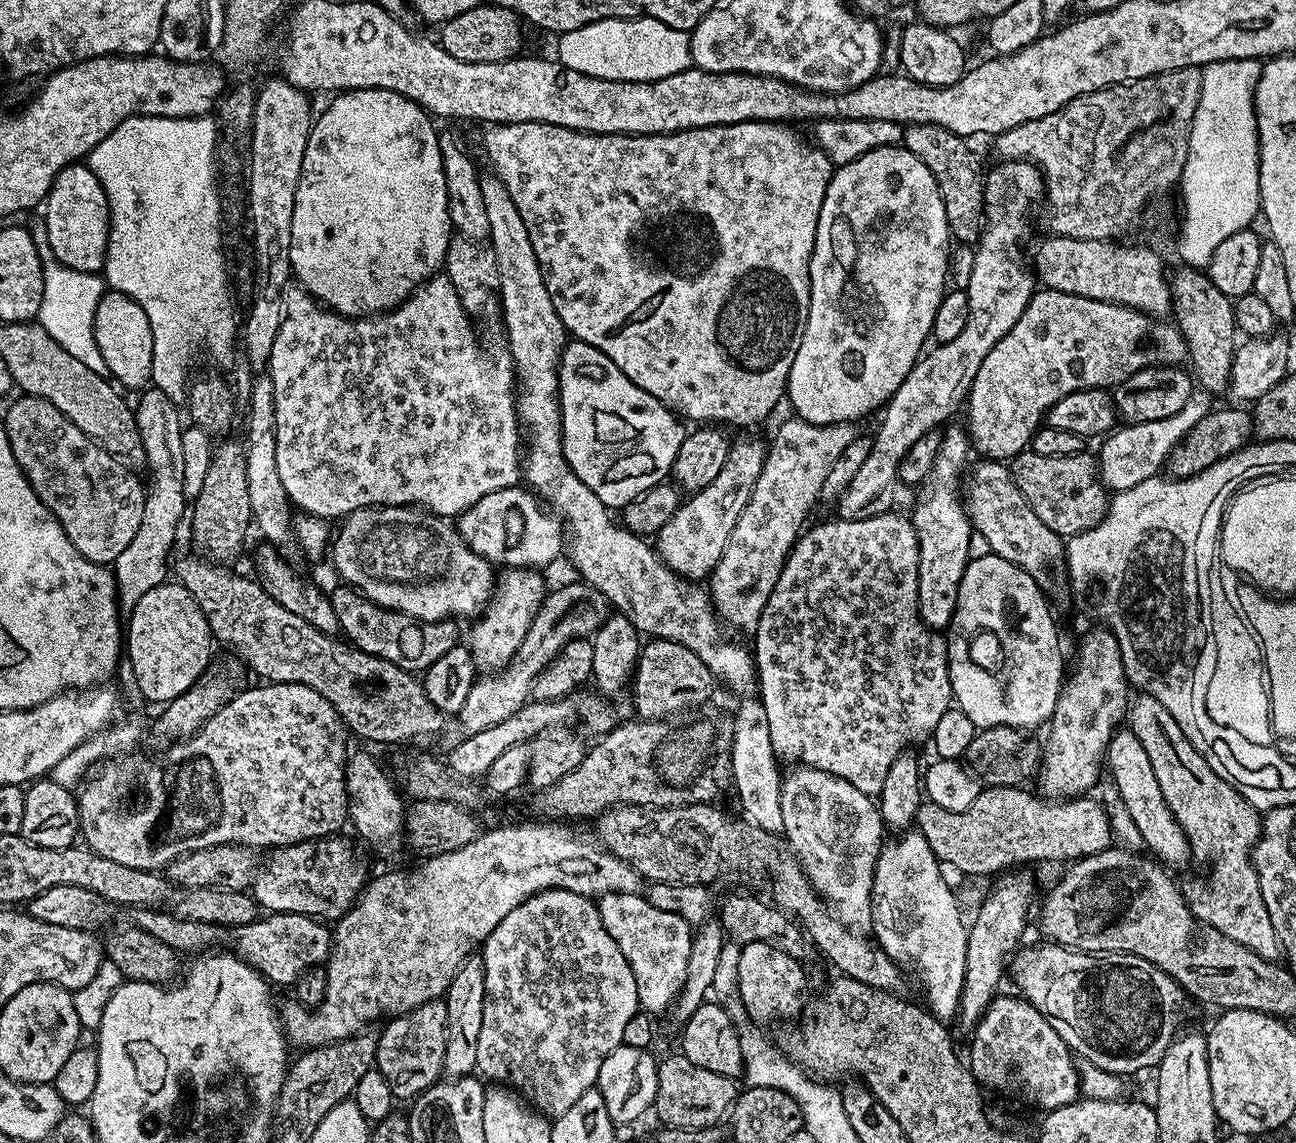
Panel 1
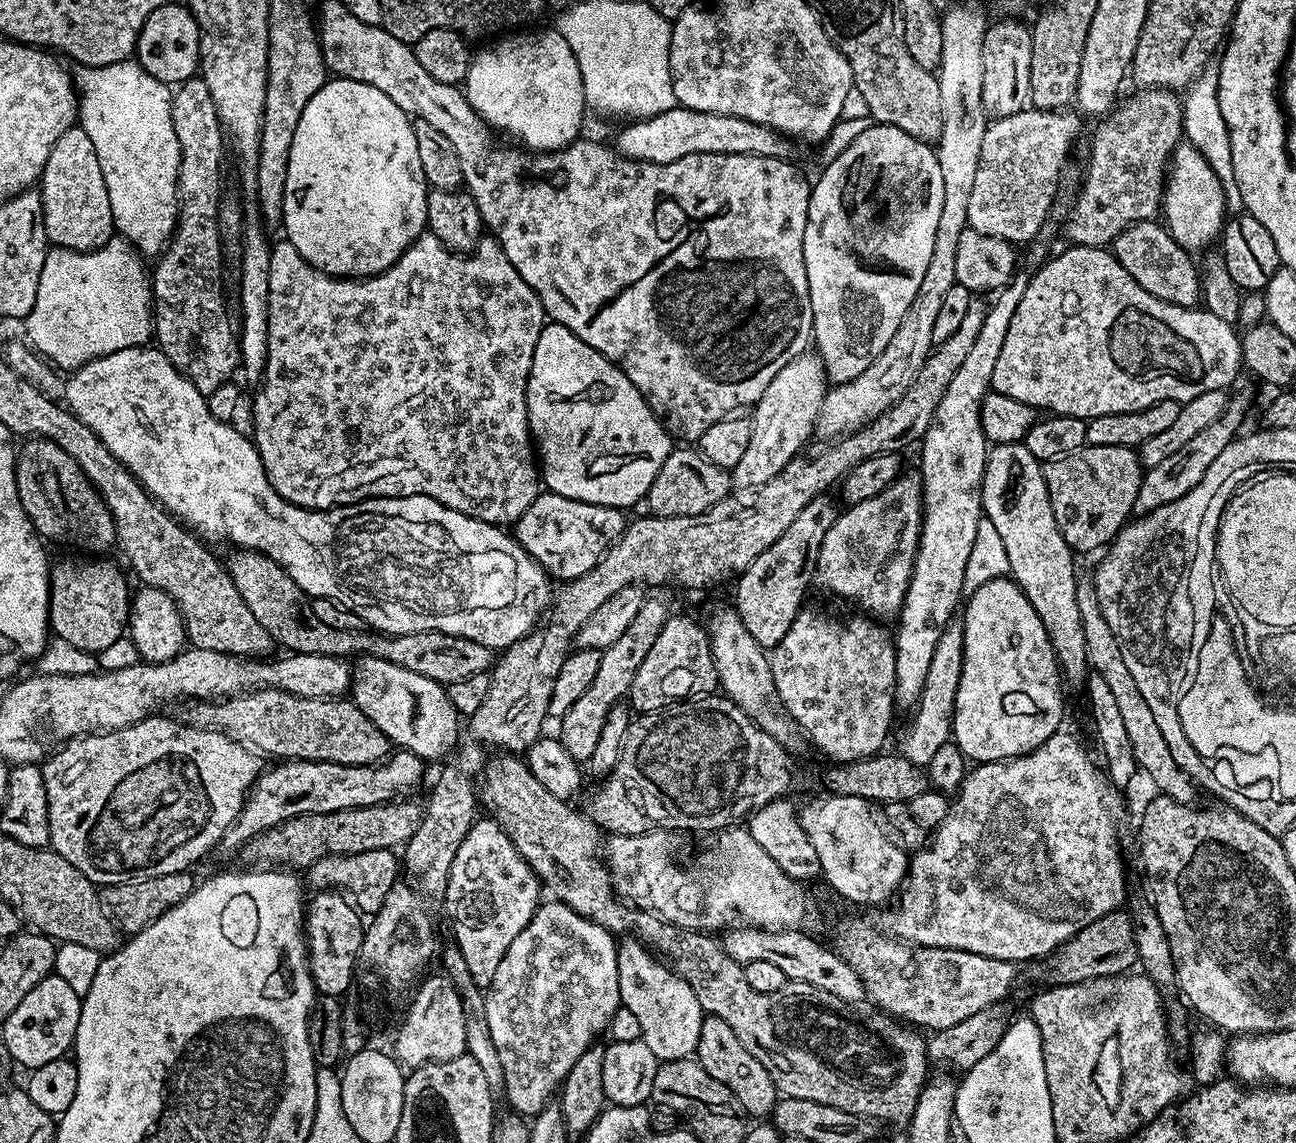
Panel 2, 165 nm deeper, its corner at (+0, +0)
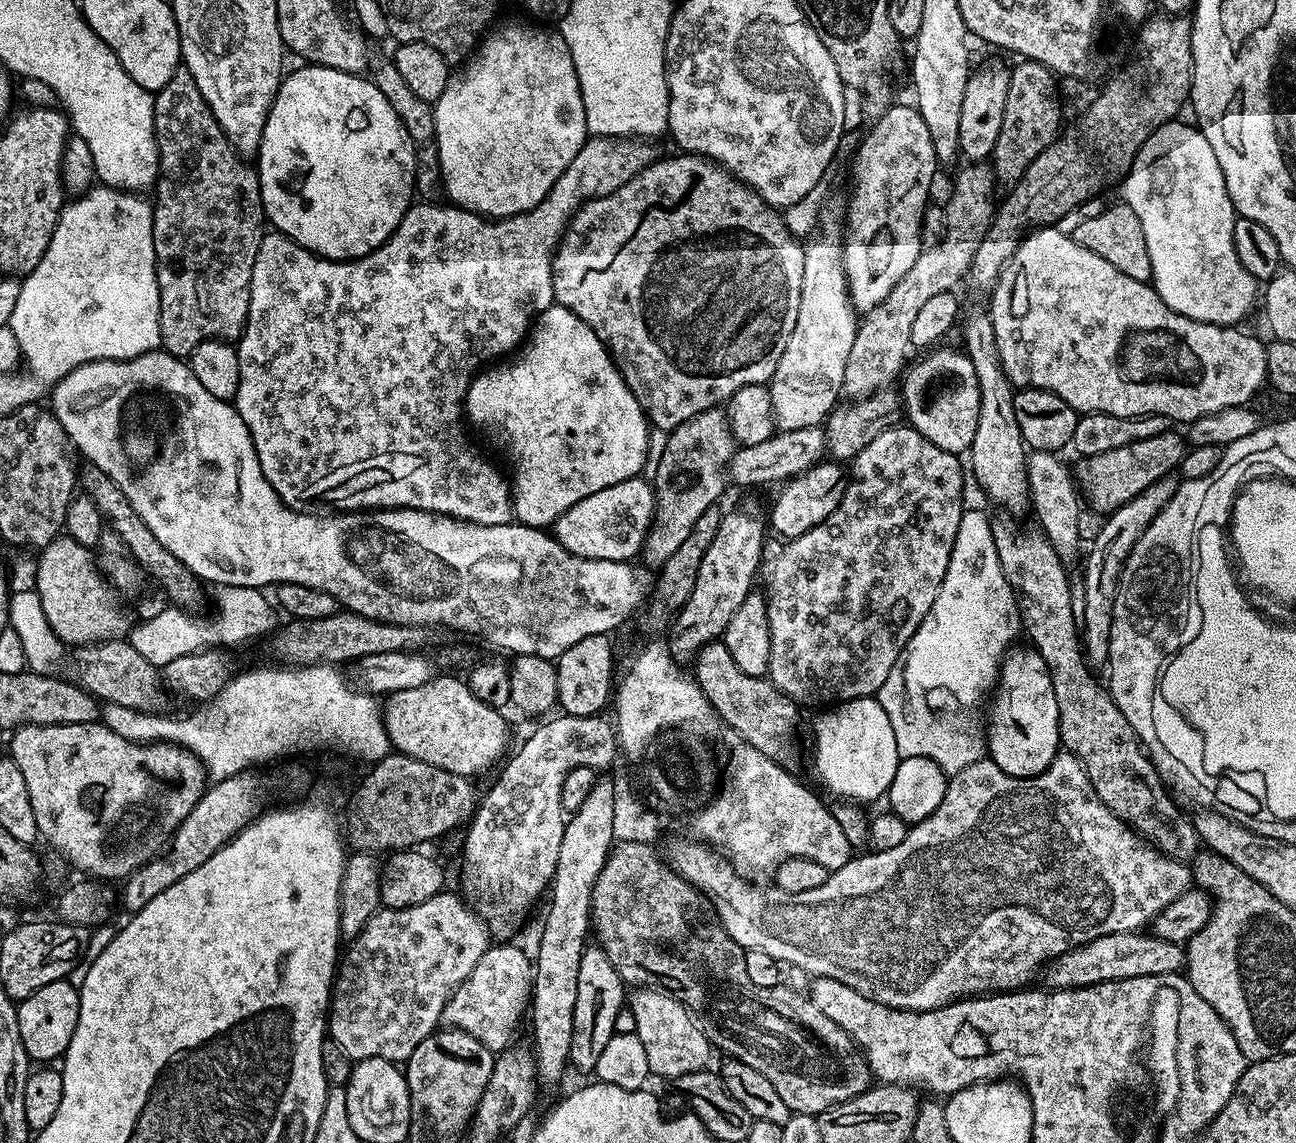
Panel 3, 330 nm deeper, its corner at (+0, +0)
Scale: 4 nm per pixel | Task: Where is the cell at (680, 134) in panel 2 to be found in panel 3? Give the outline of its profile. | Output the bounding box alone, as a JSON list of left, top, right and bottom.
[234,136,658,526]

